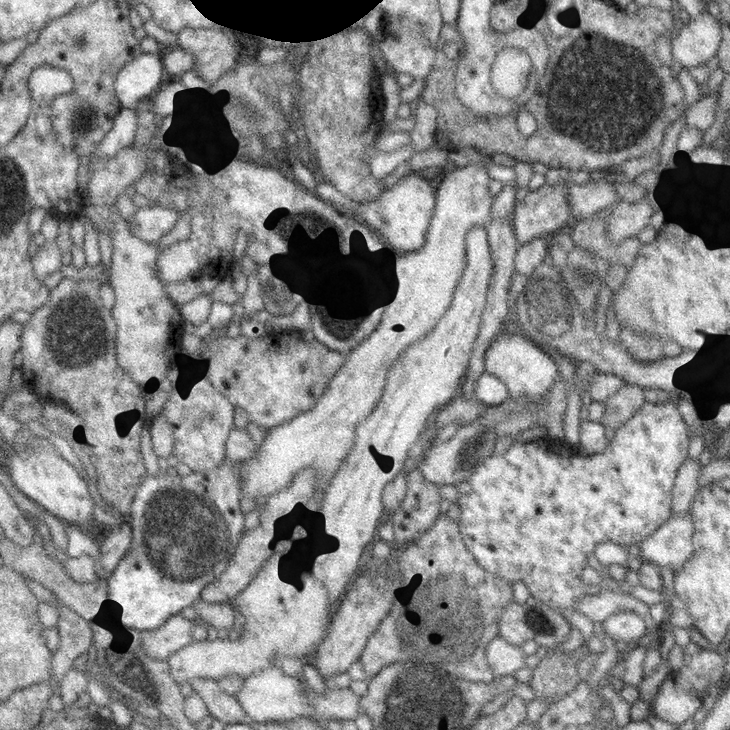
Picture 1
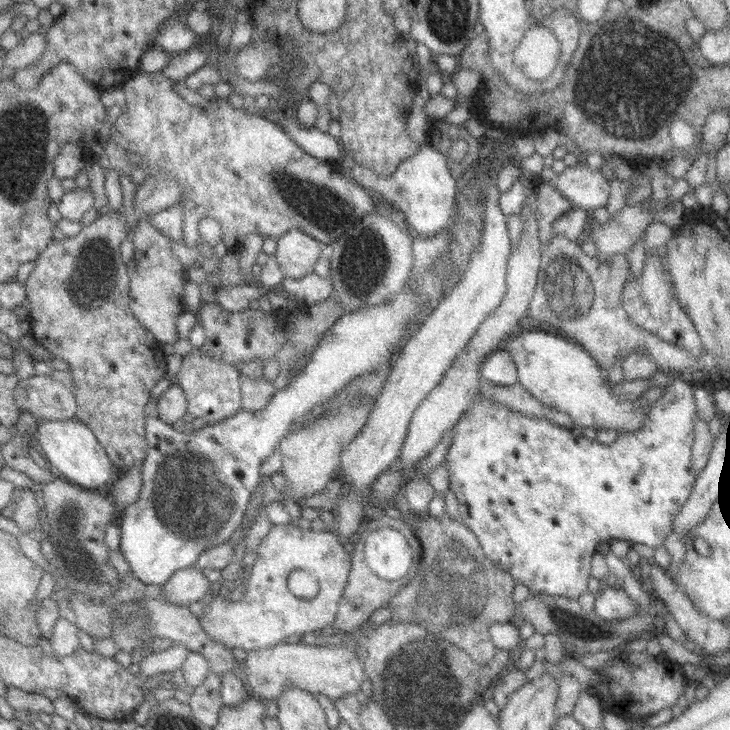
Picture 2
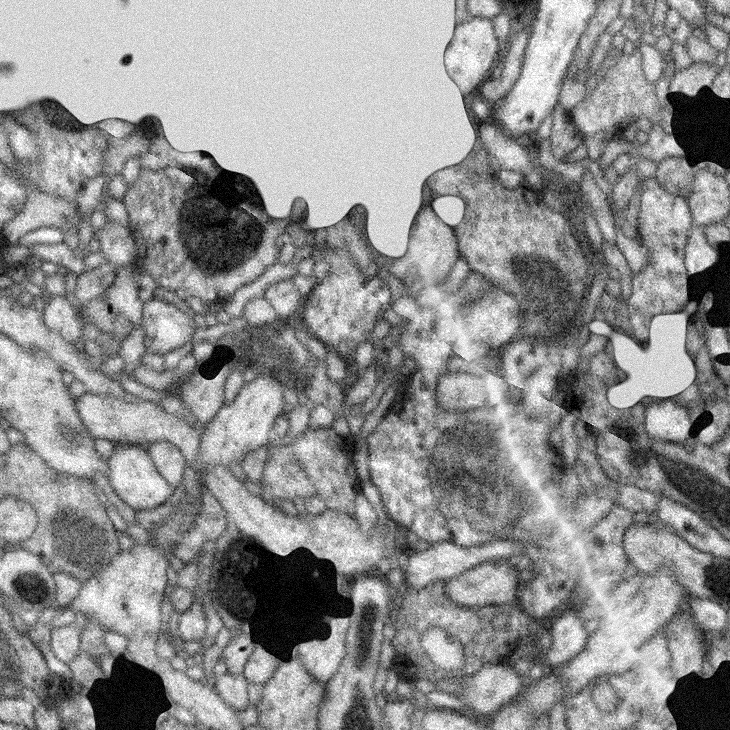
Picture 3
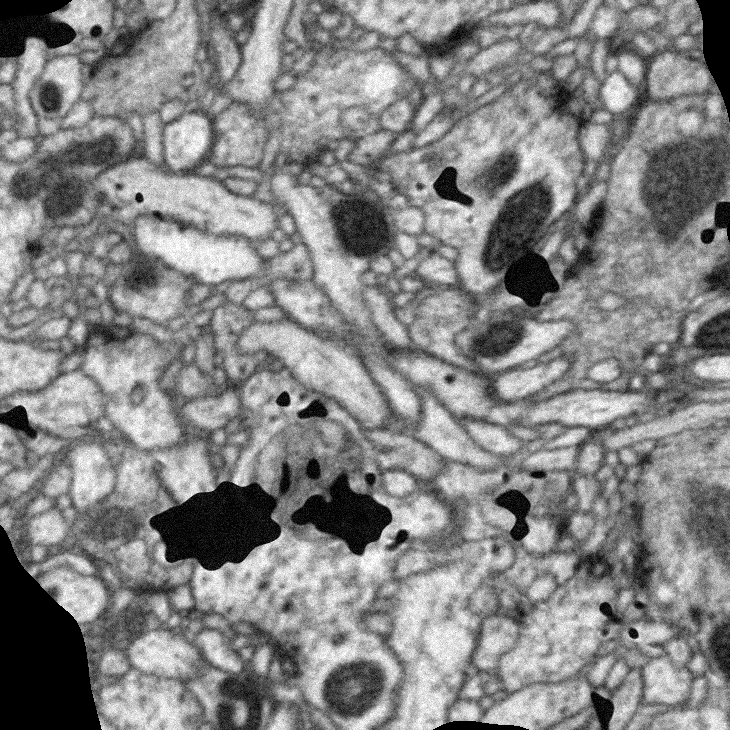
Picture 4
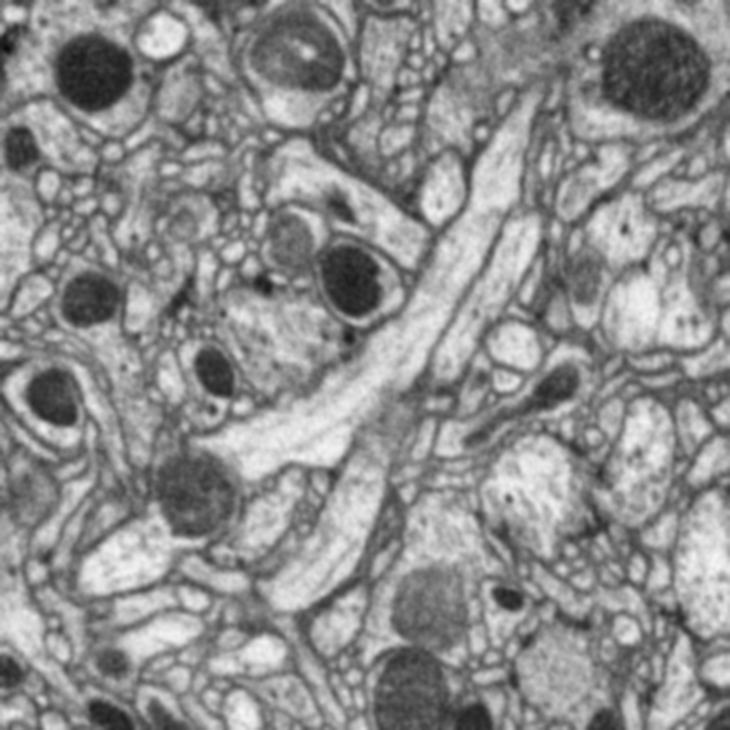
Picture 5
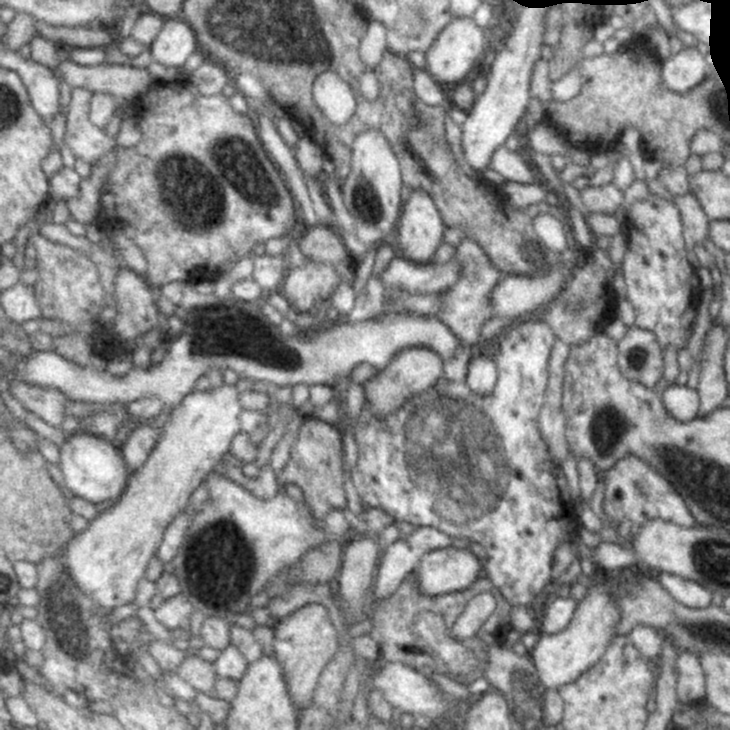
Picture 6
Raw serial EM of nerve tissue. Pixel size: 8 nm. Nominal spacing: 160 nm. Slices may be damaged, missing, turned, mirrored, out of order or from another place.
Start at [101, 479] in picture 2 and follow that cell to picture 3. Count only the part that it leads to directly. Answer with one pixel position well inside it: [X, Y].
[134, 478]

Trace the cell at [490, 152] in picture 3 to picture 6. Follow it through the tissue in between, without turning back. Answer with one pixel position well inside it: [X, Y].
[508, 163]

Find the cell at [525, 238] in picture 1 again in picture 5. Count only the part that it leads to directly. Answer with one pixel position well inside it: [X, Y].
[598, 174]

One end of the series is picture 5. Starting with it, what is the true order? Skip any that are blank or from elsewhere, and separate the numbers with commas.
5, 1, 2, 4, 6, 3

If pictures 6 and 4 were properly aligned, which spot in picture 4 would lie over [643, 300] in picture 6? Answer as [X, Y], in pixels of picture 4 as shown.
[545, 624]

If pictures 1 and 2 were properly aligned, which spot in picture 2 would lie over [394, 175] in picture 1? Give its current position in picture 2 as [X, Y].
[418, 150]

